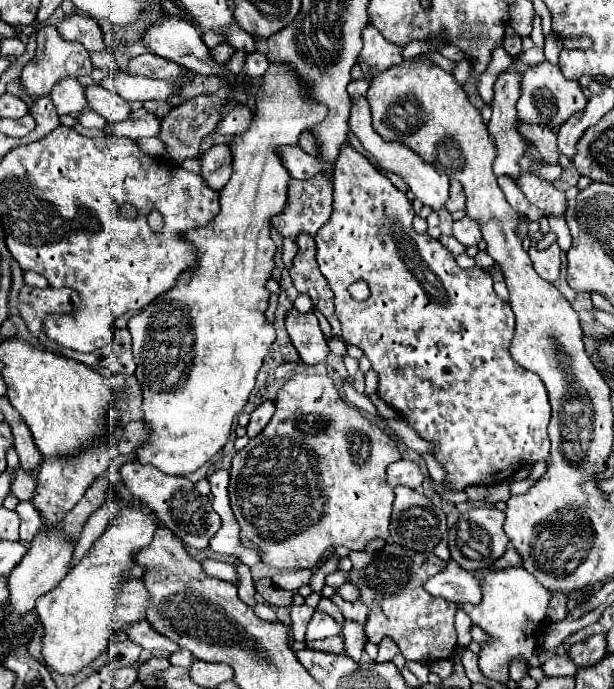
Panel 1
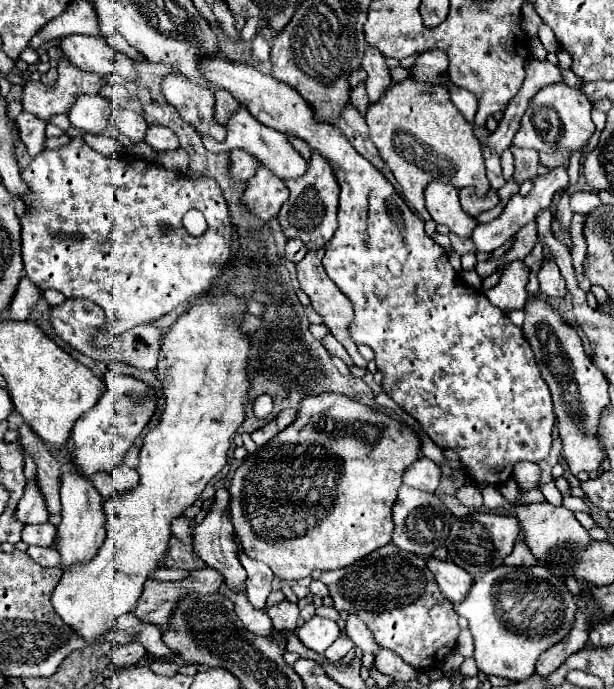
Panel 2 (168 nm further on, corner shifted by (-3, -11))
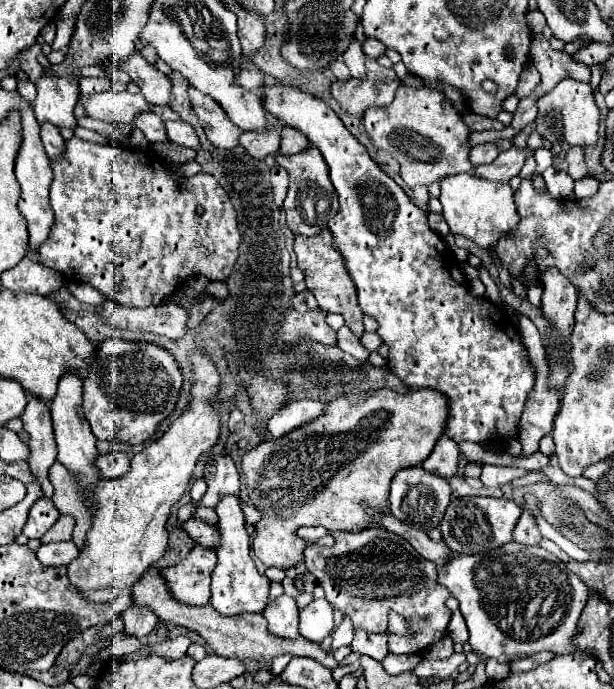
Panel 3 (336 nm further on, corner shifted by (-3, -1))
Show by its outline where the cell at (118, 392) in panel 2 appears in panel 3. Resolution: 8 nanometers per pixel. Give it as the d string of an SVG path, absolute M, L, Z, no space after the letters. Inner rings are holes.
M108 338L90 362L82 412L98 440L118 440L138 446L174 410L180 386L182 374L166 350L154 344Z

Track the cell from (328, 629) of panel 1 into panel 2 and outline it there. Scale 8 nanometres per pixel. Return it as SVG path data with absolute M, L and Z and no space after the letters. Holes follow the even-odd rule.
M312 616L310 620L306 620L300 628L298 628L298 638L300 642L318 652L318 654L324 654L324 650L340 636L340 628L336 622L328 620L328 618L322 618L322 616Z

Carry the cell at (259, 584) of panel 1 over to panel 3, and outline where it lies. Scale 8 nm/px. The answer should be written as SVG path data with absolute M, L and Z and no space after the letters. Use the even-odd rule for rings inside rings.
M278 596L264 610L264 616L268 620L268 630L272 634L284 638L298 638L298 606L292 596Z

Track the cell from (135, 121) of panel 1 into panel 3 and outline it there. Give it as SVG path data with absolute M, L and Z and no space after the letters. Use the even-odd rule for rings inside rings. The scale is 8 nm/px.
M176 120L176 122L164 122L164 126L166 126L166 134L168 134L170 142L198 150L200 142L198 142L196 132L194 132L194 128L190 124L186 124L182 120Z

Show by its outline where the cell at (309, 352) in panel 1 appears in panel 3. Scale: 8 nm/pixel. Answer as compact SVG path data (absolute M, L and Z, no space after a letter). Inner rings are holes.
M342 326L340 330L338 330L338 342L336 342L336 346L340 348L340 350L344 350L346 354L352 354L354 358L358 358L358 360L368 360L368 350L360 344L360 340L346 328L346 326Z

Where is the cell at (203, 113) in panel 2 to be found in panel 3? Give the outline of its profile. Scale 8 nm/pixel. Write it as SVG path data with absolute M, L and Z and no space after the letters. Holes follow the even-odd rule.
M194 86L188 88L188 96L192 102L192 108L206 132L206 138L216 146L216 148L236 148L238 146L238 136L242 134L236 124L228 120L224 110L220 108L218 102L208 98L206 94L198 92Z

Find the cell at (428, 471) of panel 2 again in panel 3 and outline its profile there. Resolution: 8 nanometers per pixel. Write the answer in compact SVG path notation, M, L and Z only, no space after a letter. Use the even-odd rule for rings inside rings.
M442 434L432 450L432 454L422 462L422 468L440 476L440 478L452 478L456 474L458 468L458 444L448 438L446 434Z

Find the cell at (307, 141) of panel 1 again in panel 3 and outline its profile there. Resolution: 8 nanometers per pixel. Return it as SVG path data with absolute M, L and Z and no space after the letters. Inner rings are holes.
M290 126L282 128L282 144L280 144L282 154L298 154L298 152L306 150L308 146L310 146L310 142L300 130L290 128Z

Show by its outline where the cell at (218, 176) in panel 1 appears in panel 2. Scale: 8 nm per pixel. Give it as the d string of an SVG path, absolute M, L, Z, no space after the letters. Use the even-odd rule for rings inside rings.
M232 150L230 162L232 162L232 178L236 180L250 180L256 174L256 168L260 166L260 162L252 160L252 156L248 156L248 152L244 150Z

